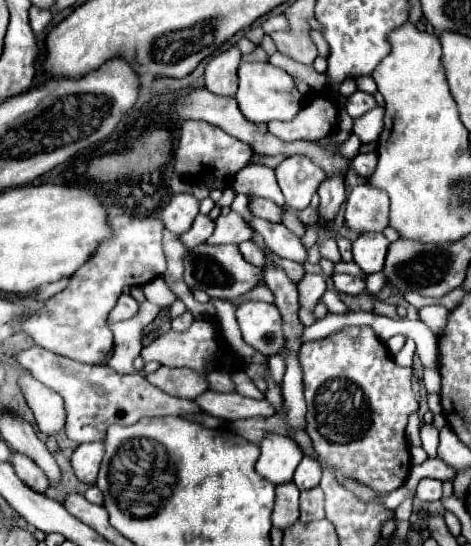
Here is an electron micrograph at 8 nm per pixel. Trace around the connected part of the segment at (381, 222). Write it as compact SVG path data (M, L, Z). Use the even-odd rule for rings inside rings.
M370 184L356 186L348 200L344 212L346 226L356 234L382 232L388 226L388 196Z

